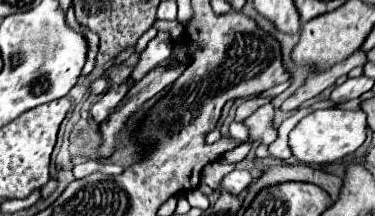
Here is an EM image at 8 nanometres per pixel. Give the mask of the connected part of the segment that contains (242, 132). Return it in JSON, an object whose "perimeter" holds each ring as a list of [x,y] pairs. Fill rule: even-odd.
{"perimeter":[[[234,121],[229,127],[229,136],[231,138],[241,141],[241,143],[248,142],[248,130],[243,122]]]}

